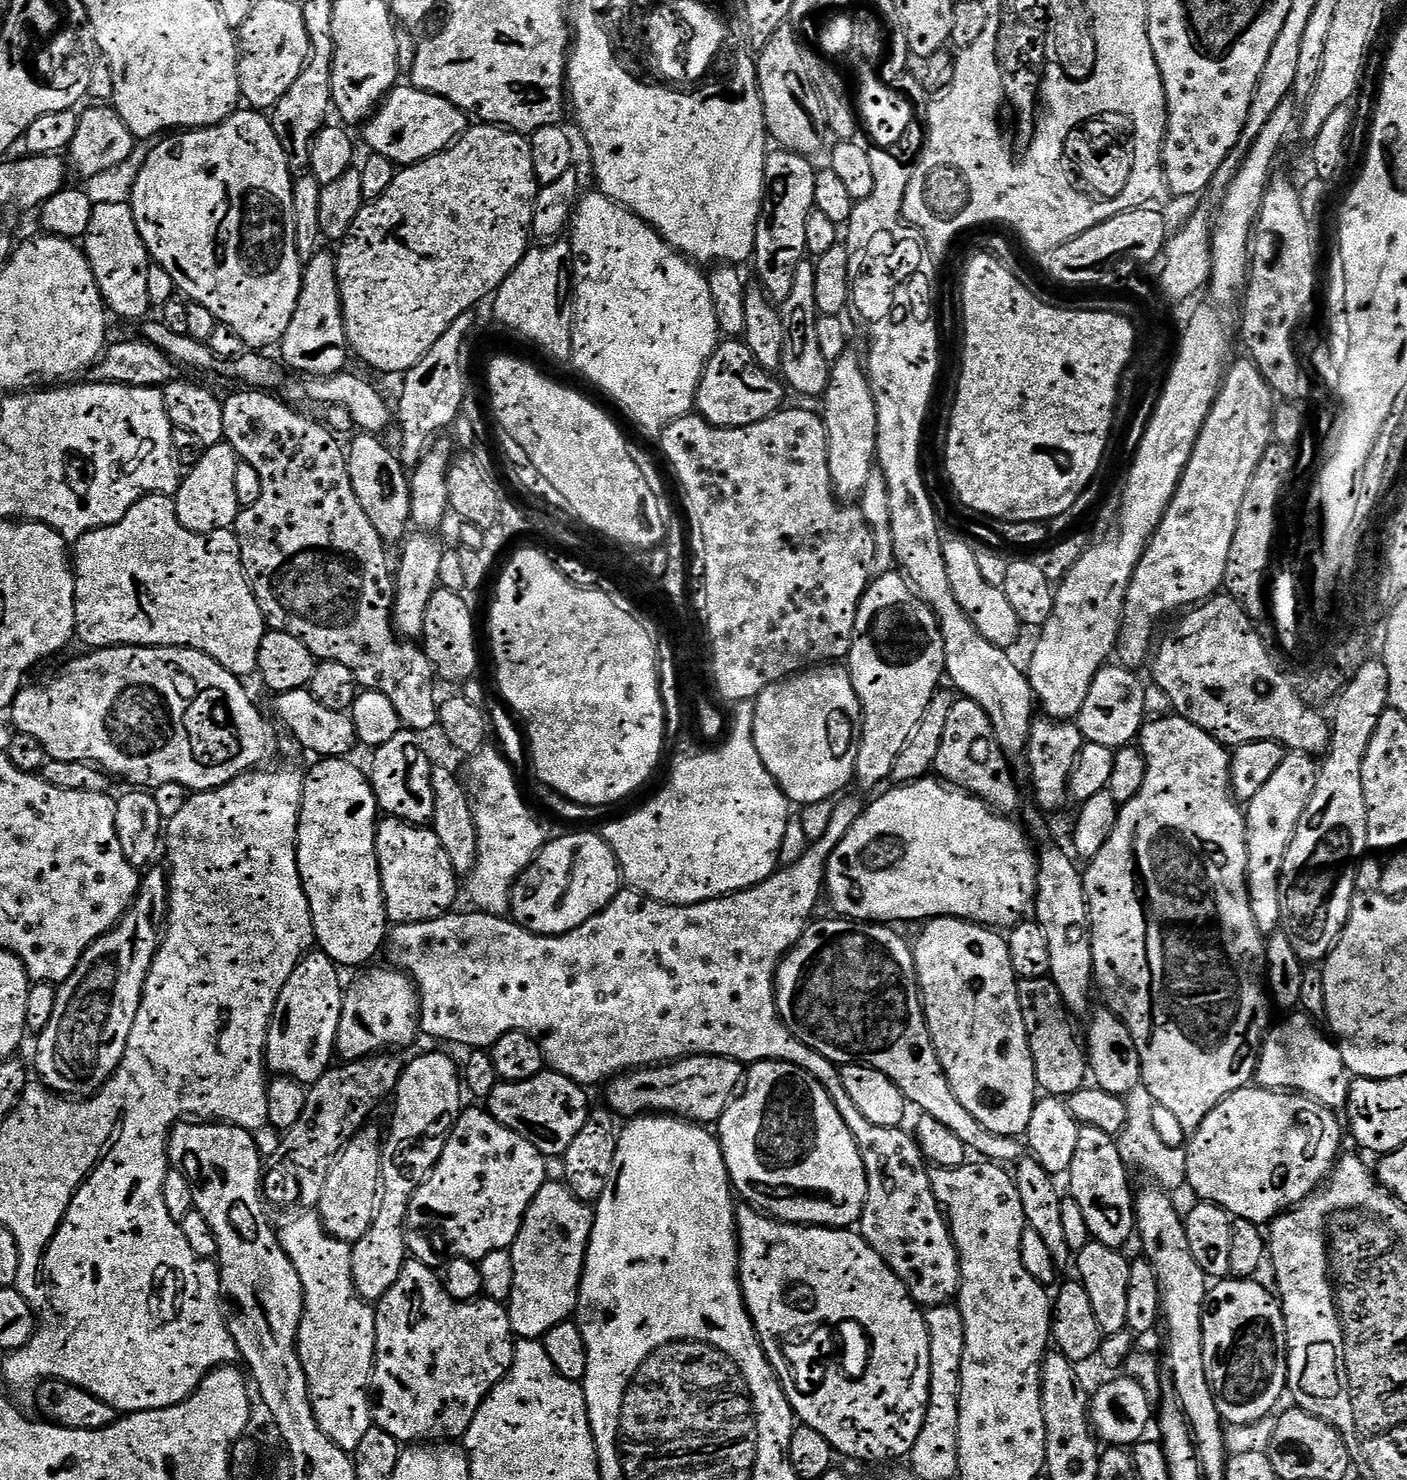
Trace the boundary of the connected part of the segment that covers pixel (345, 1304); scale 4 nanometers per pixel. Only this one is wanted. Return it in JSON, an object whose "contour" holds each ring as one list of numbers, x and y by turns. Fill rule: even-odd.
{"contour":[[300,1214,278,1235,282,1250,294,1262,298,1278,302,1278,304,1291,304,1317,300,1323,300,1361,306,1370,308,1389,312,1395,312,1409,318,1426,343,1452,355,1453,359,1442,372,1428,373,1405,370,1403,372,1367,376,1364,376,1309,356,1293,352,1277,352,1244,332,1236,324,1228,323,1221,316,1214]]}

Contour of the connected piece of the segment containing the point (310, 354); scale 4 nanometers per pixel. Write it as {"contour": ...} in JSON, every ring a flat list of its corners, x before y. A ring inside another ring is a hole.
{"contour":[[316,251,304,264,304,281,298,294,298,306,278,345,278,351,284,355,283,363,296,372,305,372,303,375,308,378,336,376,349,367,348,356,350,360,336,277,336,258,331,251,324,251]]}

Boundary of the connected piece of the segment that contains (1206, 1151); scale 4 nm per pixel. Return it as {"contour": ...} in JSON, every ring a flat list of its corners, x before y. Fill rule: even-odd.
{"contour":[[1249,1086,1240,1088,1234,1094,1230,1094,1222,1102,1218,1102,1218,1106,1214,1106,1214,1110,1210,1110,1210,1114,1206,1114,1206,1118,1202,1122,1202,1126,1198,1126,1196,1132,1191,1133,1192,1140,1186,1147,1186,1174,1188,1175,1187,1187,1193,1188,1197,1192,1201,1201,1217,1204,1222,1206,1227,1212,1238,1220,1249,1220,1255,1224,1264,1226,1283,1216,1285,1212,1296,1207,1297,1204,1304,1203,1309,1196,1313,1195,1331,1177,1336,1161,1342,1155,1340,1149,1340,1124,1336,1121,1337,1113,1331,1108,1322,1106,1317,1100,1312,1100,1309,1096,1301,1096,1291,1090,1277,1090,1274,1088,1262,1088,1259,1086]]}

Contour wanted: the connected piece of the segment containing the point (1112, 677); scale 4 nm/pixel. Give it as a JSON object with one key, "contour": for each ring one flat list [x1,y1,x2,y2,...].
{"contour":[[1112,662,1100,668,1090,686,1090,694,1086,694,1086,702,1082,706,1078,723,1085,741,1098,746,1106,746,1119,750,1131,745,1139,737,1141,728,1146,723,1144,711,1145,681,1140,681,1135,671]]}

